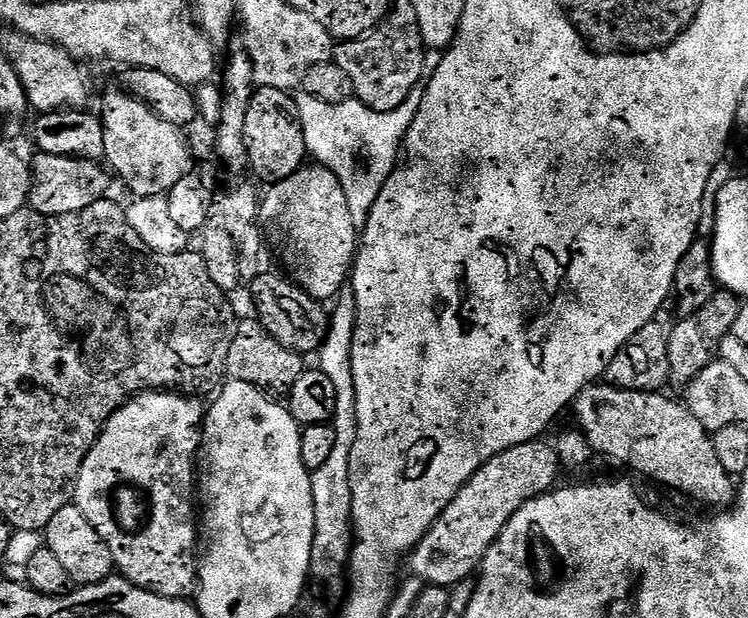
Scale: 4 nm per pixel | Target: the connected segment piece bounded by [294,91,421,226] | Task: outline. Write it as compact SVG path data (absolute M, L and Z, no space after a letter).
M419 91L411 92L402 106L389 112L375 112L355 98L341 104L327 104L303 94L295 97L294 111L302 126L308 156L316 159L313 161L319 167L329 168L334 178L338 178L350 218L357 226L368 221L382 186L386 186L396 168L404 136L410 122L414 122L420 98Z

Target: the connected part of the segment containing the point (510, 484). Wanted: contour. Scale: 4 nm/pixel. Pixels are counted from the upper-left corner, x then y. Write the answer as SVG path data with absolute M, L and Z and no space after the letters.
M543 439L531 440L525 444L514 446L481 466L462 486L462 490L446 506L443 512L434 523L431 530L420 540L420 543L412 549L410 561L412 560L411 575L422 579L425 585L438 588L451 589L461 584L463 580L469 579L477 571L478 565L483 561L484 555L490 550L490 546L502 534L506 522L518 514L518 510L527 500L533 500L539 496L545 496L547 492L557 487L556 464L558 457L555 447L550 443L544 444Z

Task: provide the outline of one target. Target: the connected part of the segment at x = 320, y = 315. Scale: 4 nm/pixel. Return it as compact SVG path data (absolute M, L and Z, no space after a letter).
M261 274L252 281L250 291L252 291L252 304L256 307L255 319L261 328L267 330L270 338L274 342L278 342L280 347L285 348L287 352L319 353L320 344L328 333L330 319L325 305L301 292L291 279L285 278L283 275L280 276Z

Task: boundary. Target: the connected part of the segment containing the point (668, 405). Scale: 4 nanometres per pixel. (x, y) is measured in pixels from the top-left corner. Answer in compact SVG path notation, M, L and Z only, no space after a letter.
M597 382L589 384L577 394L574 401L576 424L581 436L597 457L605 456L622 467L632 467L640 476L653 480L656 484L665 484L676 492L685 492L693 496L700 504L720 504L728 496L728 472L717 462L713 454L712 436L692 417L687 403L671 400L658 392L626 392L611 388L609 384Z

